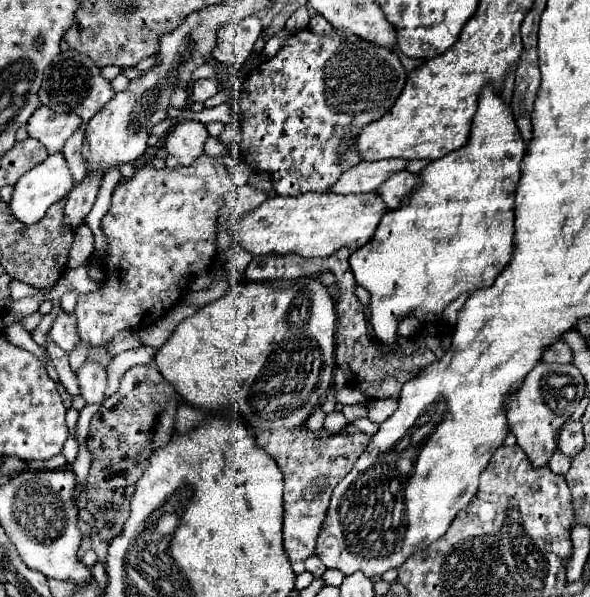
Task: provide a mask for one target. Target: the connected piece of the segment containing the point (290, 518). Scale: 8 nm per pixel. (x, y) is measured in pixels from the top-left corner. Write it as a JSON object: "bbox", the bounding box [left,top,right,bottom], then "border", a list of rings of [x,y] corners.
{"bbox":[254,425,370,565],"border":[[[352,425],[338,435],[330,435],[326,431],[312,433],[308,427],[254,431],[254,435],[256,443],[280,465],[284,473],[284,551],[288,561],[294,565],[314,553],[314,543],[318,539],[318,531],[322,529],[322,519],[326,517],[332,489],[338,479],[354,467],[370,437]]]}

